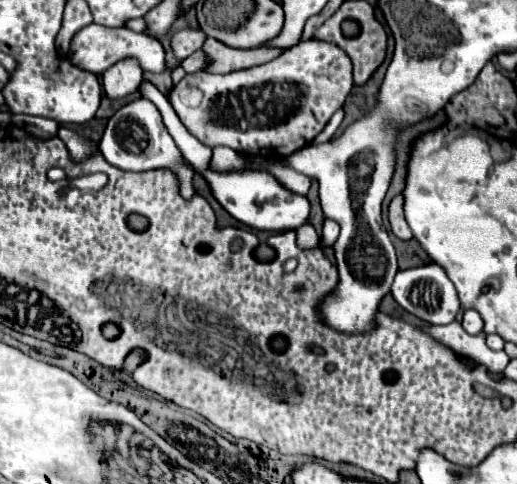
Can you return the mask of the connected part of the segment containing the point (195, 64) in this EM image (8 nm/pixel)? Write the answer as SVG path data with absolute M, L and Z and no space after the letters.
M196 51L181 63L186 73L200 73L208 65L210 65L210 59L201 51Z

